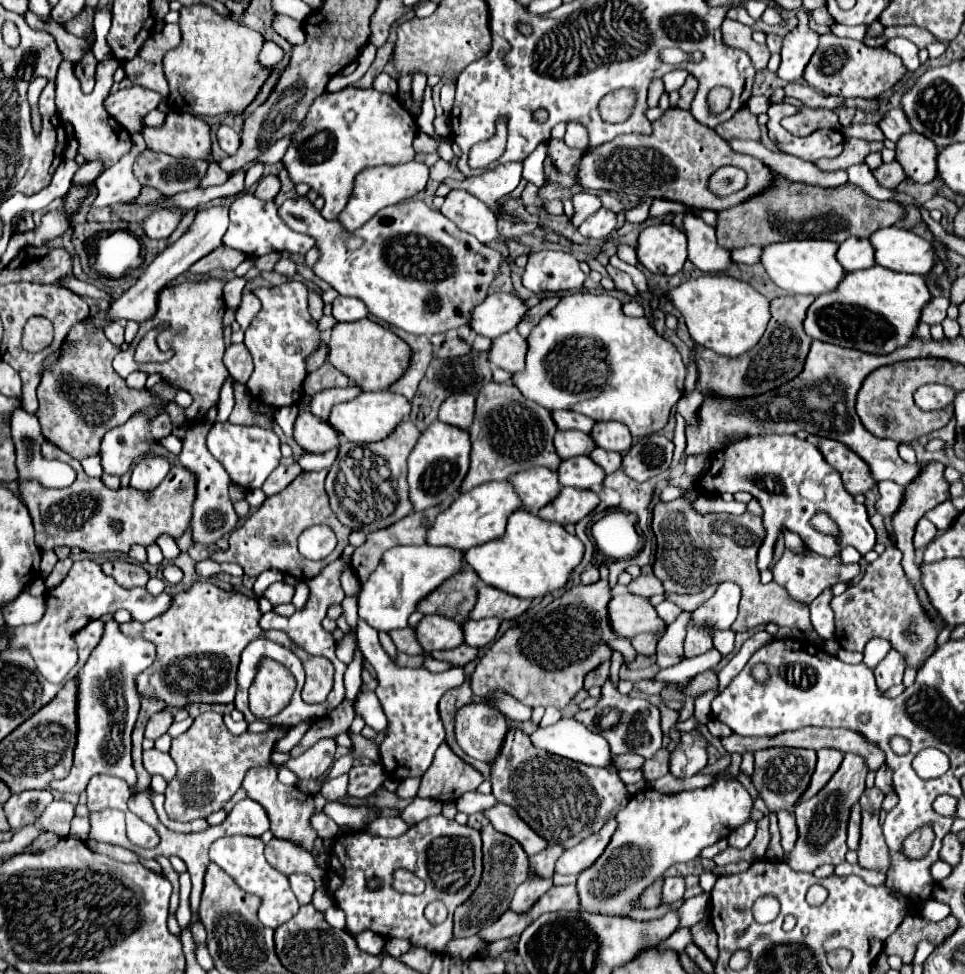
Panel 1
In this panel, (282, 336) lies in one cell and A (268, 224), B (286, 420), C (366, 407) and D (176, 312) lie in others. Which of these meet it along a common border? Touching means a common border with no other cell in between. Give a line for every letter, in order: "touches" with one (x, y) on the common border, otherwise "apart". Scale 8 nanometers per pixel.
A: apart
B: touches (285, 406)
C: apart
D: apart

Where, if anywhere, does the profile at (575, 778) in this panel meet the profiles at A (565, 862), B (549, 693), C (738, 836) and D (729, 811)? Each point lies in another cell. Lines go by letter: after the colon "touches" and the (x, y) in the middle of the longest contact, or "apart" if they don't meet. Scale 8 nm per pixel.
A: touches (591, 834)
B: apart
C: apart
D: touches (623, 806)

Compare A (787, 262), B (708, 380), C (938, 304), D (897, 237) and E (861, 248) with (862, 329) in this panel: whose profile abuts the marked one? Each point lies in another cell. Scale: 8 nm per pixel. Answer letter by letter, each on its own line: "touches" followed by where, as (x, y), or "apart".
A: touches (836, 289)
B: touches (804, 319)
C: touches (925, 305)
D: touches (899, 271)
E: touches (861, 269)

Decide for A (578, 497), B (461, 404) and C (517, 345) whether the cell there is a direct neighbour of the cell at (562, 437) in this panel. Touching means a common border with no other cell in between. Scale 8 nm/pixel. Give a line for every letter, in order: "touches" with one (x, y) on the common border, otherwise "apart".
A: apart
B: apart
C: apart

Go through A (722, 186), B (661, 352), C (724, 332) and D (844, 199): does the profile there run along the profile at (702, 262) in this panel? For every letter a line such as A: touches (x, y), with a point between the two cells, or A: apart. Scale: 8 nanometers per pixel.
A: apart
B: apart
C: touches (713, 274)
D: touches (718, 243)

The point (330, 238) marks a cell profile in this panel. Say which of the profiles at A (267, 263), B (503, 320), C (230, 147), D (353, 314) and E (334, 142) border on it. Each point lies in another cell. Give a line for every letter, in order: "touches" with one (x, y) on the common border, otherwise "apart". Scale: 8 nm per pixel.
A: apart
B: touches (475, 307)
C: apart
D: touches (357, 299)
E: touches (325, 218)

